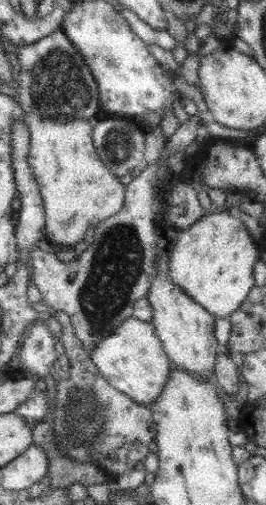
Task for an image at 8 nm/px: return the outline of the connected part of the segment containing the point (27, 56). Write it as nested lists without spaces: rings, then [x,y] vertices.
[[[63,26],[36,44],[20,47],[19,63],[19,102],[27,113],[60,123],[86,120],[94,128],[98,126],[98,112],[102,112],[101,86],[85,55],[66,34]]]

